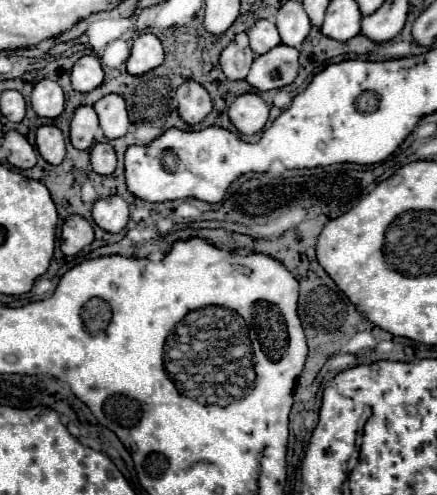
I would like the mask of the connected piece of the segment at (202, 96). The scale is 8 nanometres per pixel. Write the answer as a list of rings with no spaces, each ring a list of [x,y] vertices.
[[[187,79],[177,89],[177,111],[179,111],[181,119],[187,121],[189,125],[203,121],[211,113],[211,109],[213,109],[211,97],[201,83]]]

